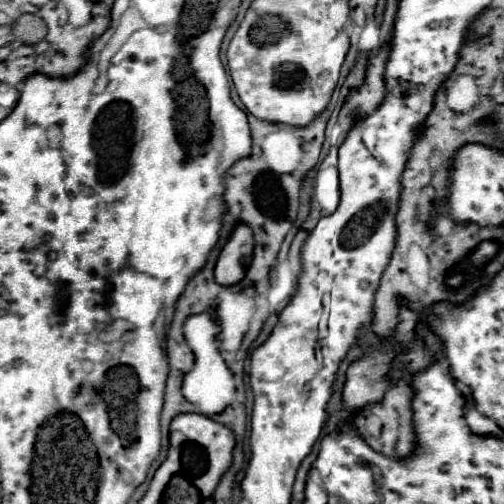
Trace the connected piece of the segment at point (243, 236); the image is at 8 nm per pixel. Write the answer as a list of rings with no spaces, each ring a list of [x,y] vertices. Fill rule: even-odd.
[[[236,223],[230,239],[222,247],[214,267],[215,281],[220,285],[234,285],[246,273],[246,263],[254,249],[252,229],[246,223]]]

